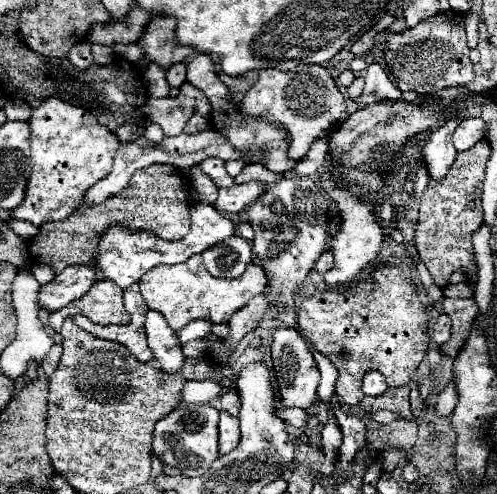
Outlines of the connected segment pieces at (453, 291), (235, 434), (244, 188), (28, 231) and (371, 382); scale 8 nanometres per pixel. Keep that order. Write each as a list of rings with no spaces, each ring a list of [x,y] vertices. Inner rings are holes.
[[[466,283],[446,285],[446,287],[444,287],[444,295],[446,295],[446,297],[472,297],[472,287],[466,285]]]
[[[220,411],[220,421],[218,421],[218,431],[220,431],[220,439],[218,439],[218,453],[226,455],[230,453],[240,439],[240,427],[238,427],[238,419],[228,415],[226,411]]]
[[[258,181],[244,183],[244,185],[232,185],[228,189],[218,191],[218,199],[214,207],[226,213],[240,213],[250,203],[254,203],[262,193],[264,193],[264,183],[258,183]]]
[[[12,221],[12,223],[8,223],[10,225],[10,229],[14,231],[14,233],[18,233],[22,239],[32,239],[36,233],[38,233],[38,227],[36,225],[32,225],[30,221]]]
[[[368,371],[364,375],[364,385],[362,385],[362,391],[364,395],[384,395],[388,389],[388,383],[384,381],[384,375],[380,371]]]

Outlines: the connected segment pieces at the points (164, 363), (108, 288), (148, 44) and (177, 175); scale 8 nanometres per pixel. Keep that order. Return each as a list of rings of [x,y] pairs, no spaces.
[[[148,311],[146,335],[148,335],[148,347],[152,349],[154,357],[158,359],[160,369],[168,371],[168,373],[180,371],[186,357],[182,353],[182,345],[178,341],[178,335],[170,329],[162,313]]]
[[[96,281],[96,285],[92,285],[92,289],[84,297],[72,301],[62,311],[54,311],[50,315],[50,327],[54,331],[60,331],[64,319],[76,313],[82,313],[92,323],[100,325],[116,325],[130,321],[128,311],[122,303],[122,289],[112,281]]]
[[[152,17],[138,45],[144,49],[146,59],[156,61],[162,69],[168,69],[174,63],[186,61],[192,57],[192,53],[196,53],[196,49],[192,47],[176,45],[174,17]]]
[[[148,165],[132,175],[132,181],[116,195],[98,205],[82,203],[76,213],[64,221],[44,223],[40,233],[30,241],[28,253],[34,263],[50,265],[56,273],[70,265],[92,265],[98,257],[100,235],[110,225],[120,225],[132,231],[148,231],[166,241],[176,241],[190,231],[190,201],[188,179],[174,165]]]

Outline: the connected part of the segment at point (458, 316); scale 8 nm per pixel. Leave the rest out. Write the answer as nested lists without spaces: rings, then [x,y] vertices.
[[[444,299],[444,313],[452,321],[452,337],[442,345],[442,353],[448,357],[456,357],[468,337],[470,323],[478,315],[478,303],[474,299]]]

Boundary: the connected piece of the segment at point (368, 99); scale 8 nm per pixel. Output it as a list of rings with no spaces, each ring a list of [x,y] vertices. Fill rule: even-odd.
[[[378,63],[368,65],[368,69],[364,71],[364,79],[364,93],[354,99],[360,107],[366,107],[376,101],[402,101],[402,91],[390,83],[386,71]]]

